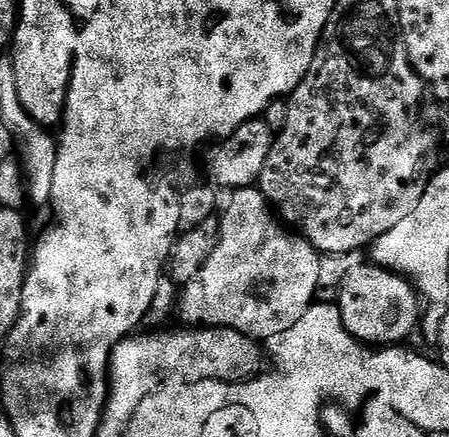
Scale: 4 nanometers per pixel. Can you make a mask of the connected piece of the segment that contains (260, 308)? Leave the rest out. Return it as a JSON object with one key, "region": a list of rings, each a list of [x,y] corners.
{"region":[[[258,186],[240,187],[230,195],[231,204],[221,211],[218,242],[203,266],[182,288],[177,299],[177,315],[179,313],[187,325],[232,327],[253,339],[270,341],[274,335],[285,333],[285,329],[293,329],[316,302],[321,255],[309,240],[280,222]]]}

